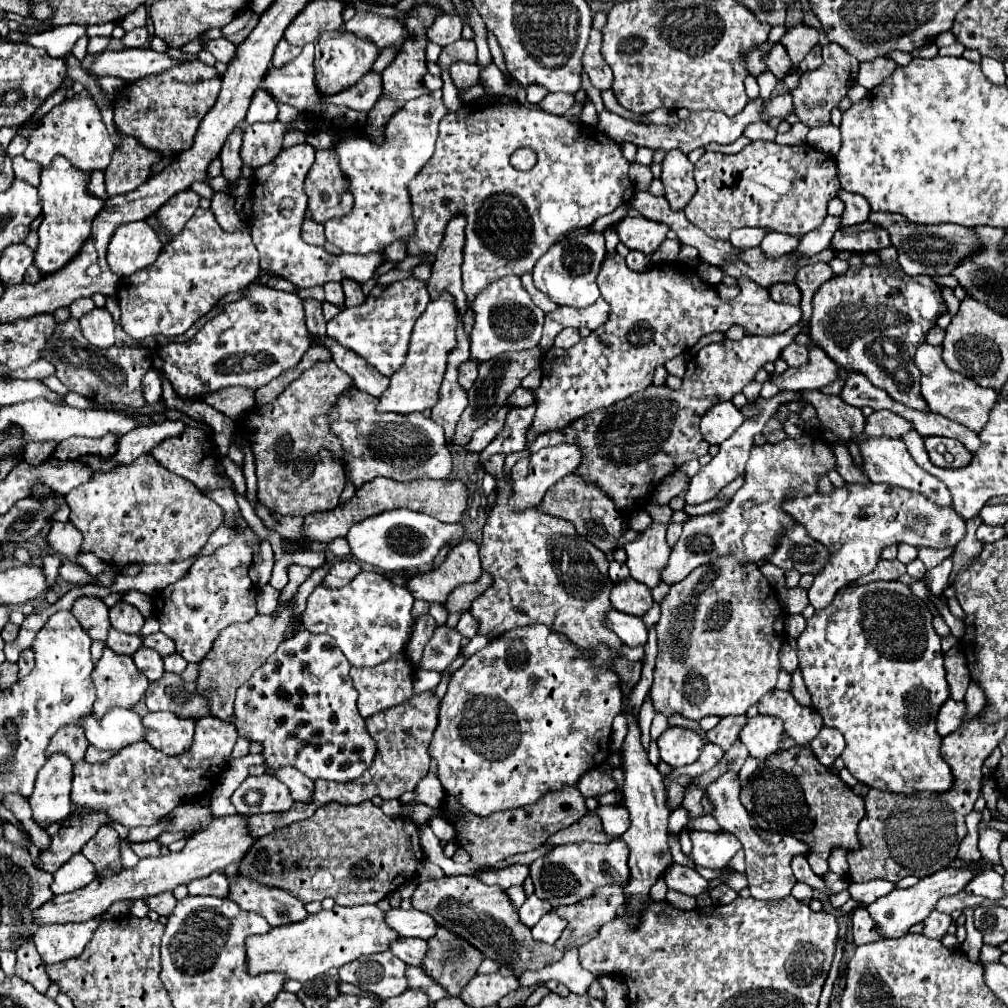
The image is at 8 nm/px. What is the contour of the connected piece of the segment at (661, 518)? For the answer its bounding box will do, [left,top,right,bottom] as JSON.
[624,505,672,589]

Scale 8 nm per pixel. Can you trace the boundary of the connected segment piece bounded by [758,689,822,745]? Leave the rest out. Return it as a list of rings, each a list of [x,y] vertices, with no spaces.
[[[772,689],[758,701],[762,715],[774,715],[784,721],[784,731],[798,745],[808,745],[822,727],[822,717],[810,707],[802,707],[790,691]]]

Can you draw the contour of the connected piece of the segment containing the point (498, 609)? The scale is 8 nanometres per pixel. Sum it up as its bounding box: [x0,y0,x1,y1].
[470,453,642,699]

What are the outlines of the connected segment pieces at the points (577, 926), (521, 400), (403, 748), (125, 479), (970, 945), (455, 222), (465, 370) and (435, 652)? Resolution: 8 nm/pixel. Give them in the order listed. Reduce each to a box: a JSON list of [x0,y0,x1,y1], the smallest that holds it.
[[550,887,620,951],[506,387,534,407],[250,691,438,837],[66,453,224,567],[961,907,983,962],[428,213,466,315],[458,359,478,389],[416,627,460,671]]

